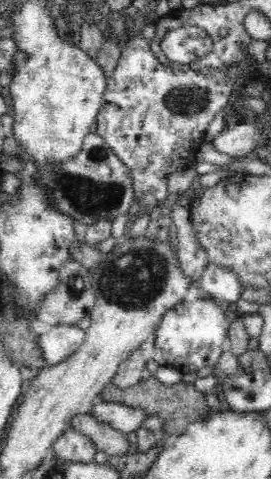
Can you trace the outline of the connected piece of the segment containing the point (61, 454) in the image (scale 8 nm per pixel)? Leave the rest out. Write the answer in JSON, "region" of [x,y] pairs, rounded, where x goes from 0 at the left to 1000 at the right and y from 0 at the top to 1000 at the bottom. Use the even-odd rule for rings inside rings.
{"region":[[[258,894],[229,912],[199,923],[188,952],[210,962],[258,962],[262,967],[343,965],[358,946],[339,916],[314,912],[303,904]]]}

